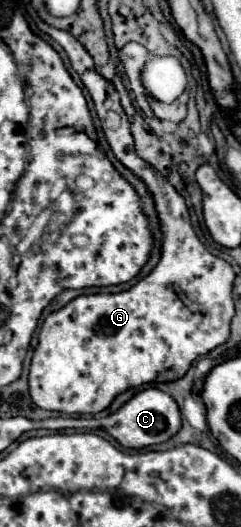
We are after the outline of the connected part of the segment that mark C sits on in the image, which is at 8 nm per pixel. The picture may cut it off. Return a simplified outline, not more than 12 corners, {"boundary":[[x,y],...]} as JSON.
{"boundary":[[155,387],[99,417],[45,419],[43,429],[105,429],[123,447],[181,429],[177,403]]}

